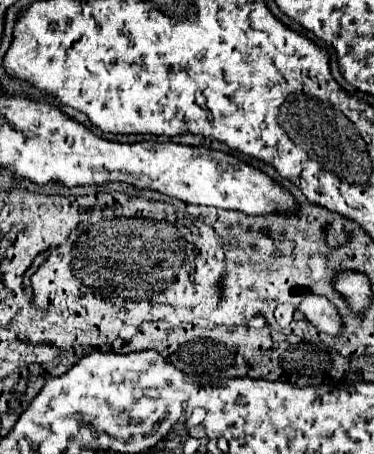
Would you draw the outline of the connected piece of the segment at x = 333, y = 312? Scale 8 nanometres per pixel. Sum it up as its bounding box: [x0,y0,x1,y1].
[299,297,341,335]

